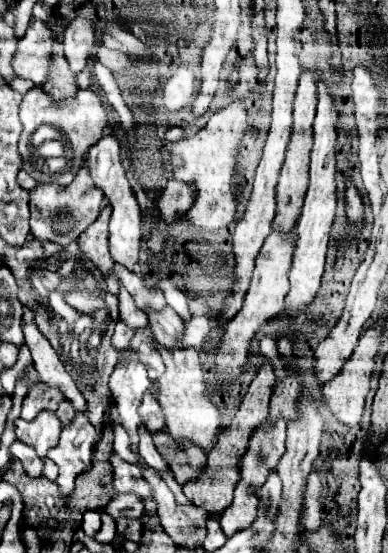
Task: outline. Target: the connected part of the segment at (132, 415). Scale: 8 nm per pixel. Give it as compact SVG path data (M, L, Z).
M132 350L122 352L122 362L116 366L116 370L110 376L110 390L116 402L116 408L120 412L120 424L130 436L130 448L136 454L136 464L142 466L142 458L138 454L138 428L140 428L140 416L138 416L138 400L142 394L150 388L150 380L146 374L146 368L140 364L138 354Z

